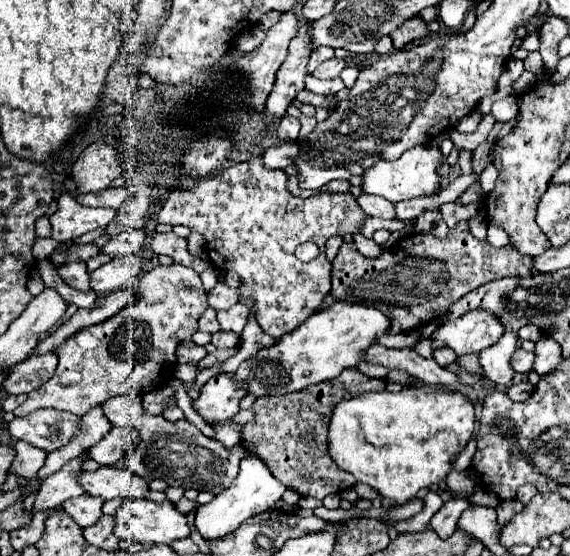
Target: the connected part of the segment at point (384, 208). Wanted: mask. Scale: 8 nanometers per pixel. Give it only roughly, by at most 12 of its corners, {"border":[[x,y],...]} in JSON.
{"border":[[373,195],[355,197],[369,217],[395,219],[395,205]]}

